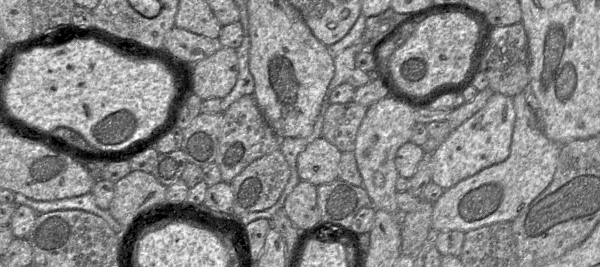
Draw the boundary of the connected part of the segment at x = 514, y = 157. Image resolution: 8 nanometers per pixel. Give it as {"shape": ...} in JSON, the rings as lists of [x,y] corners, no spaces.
{"shape":[[[524,91],[513,97],[516,118],[508,158],[444,191],[433,204],[433,234],[451,230],[466,233],[486,225],[513,221],[549,186],[557,168],[562,145],[550,140],[541,129],[530,126],[526,95],[527,92]]]}

